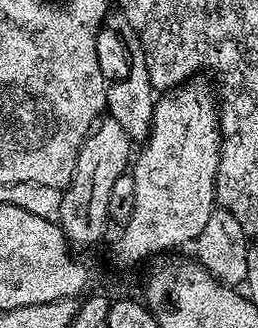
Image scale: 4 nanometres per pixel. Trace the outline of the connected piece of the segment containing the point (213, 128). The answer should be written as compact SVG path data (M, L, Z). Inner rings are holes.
M191 79L155 101L152 130L132 164L134 206L120 236L106 248L106 256L118 258L121 271L129 271L150 254L193 243L216 208L215 176L221 152L218 104L211 85L200 81Z

